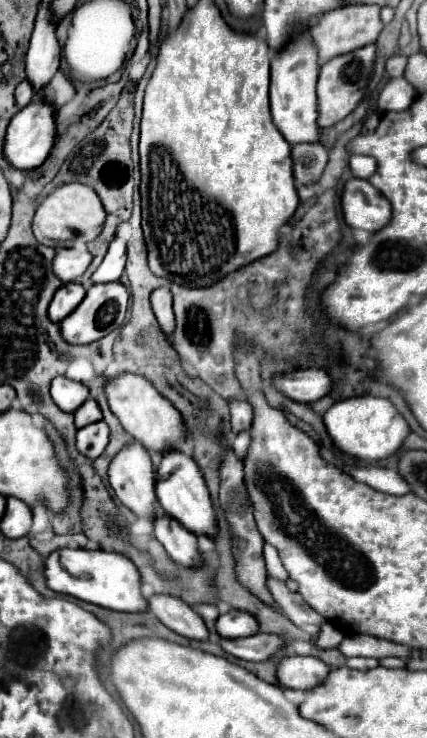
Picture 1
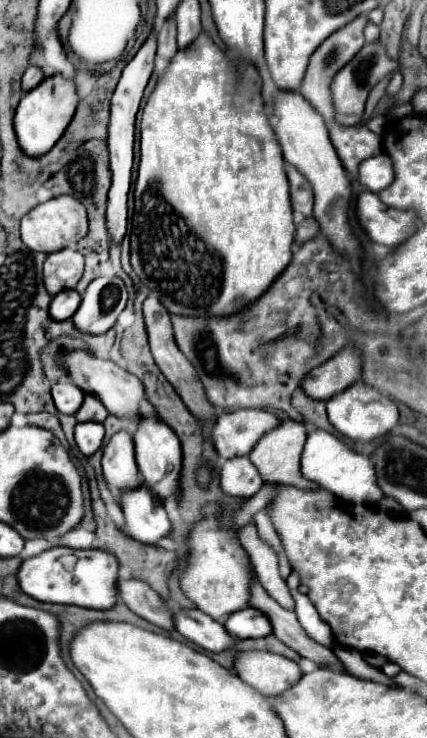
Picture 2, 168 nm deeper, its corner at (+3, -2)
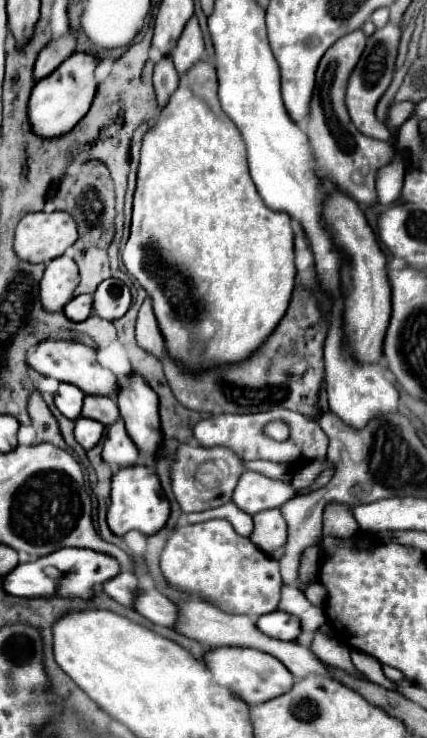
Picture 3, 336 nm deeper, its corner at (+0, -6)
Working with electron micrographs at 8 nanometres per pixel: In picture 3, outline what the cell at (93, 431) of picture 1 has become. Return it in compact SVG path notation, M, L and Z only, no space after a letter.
M78 418L74 434L76 434L76 442L84 450L92 450L100 442L100 438L104 434L104 426L94 422L94 420L88 420L88 418Z

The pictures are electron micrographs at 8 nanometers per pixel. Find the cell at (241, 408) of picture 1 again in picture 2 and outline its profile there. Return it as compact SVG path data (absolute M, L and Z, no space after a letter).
M231 410L221 412L211 428L211 442L219 460L229 460L235 456L247 456L263 434L271 432L281 424L269 410Z

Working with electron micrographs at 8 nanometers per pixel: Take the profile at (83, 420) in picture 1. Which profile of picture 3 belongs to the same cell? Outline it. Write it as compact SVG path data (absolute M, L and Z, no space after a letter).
M86 396L82 416L90 418L90 420L96 420L96 422L100 422L104 426L110 426L120 418L120 410L118 410L116 400L112 400L112 398Z

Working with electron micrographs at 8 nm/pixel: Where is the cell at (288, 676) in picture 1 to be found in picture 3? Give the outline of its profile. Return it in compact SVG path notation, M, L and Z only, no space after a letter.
M214 648L206 654L206 666L222 686L230 688L250 706L282 696L294 684L294 676L282 666L282 662L278 662L278 658L252 648Z

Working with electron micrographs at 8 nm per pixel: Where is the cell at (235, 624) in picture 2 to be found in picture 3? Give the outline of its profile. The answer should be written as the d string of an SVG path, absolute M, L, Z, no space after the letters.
M270 612L270 614L262 614L262 618L258 618L256 628L276 640L296 640L300 636L300 622L286 614L286 612Z

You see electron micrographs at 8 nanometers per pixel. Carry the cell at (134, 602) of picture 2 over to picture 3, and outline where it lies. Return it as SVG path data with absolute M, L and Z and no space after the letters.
M120 572L116 578L104 582L106 594L110 594L116 602L134 608L134 598L138 594L138 578L132 572Z

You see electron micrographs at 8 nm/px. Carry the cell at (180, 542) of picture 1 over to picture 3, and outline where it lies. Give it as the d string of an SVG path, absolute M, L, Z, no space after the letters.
M130 466L120 470L112 478L110 496L112 496L112 506L108 508L108 526L116 536L124 536L130 530L138 530L146 536L152 536L160 532L170 518L170 502L152 466Z

